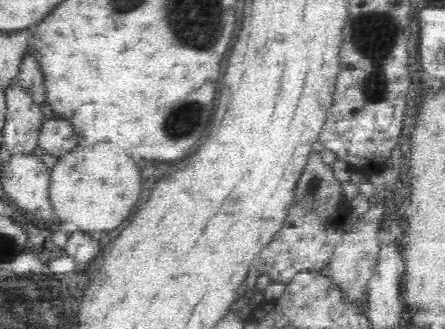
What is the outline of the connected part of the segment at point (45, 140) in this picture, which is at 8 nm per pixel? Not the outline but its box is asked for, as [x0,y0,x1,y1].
[38,118,78,158]

